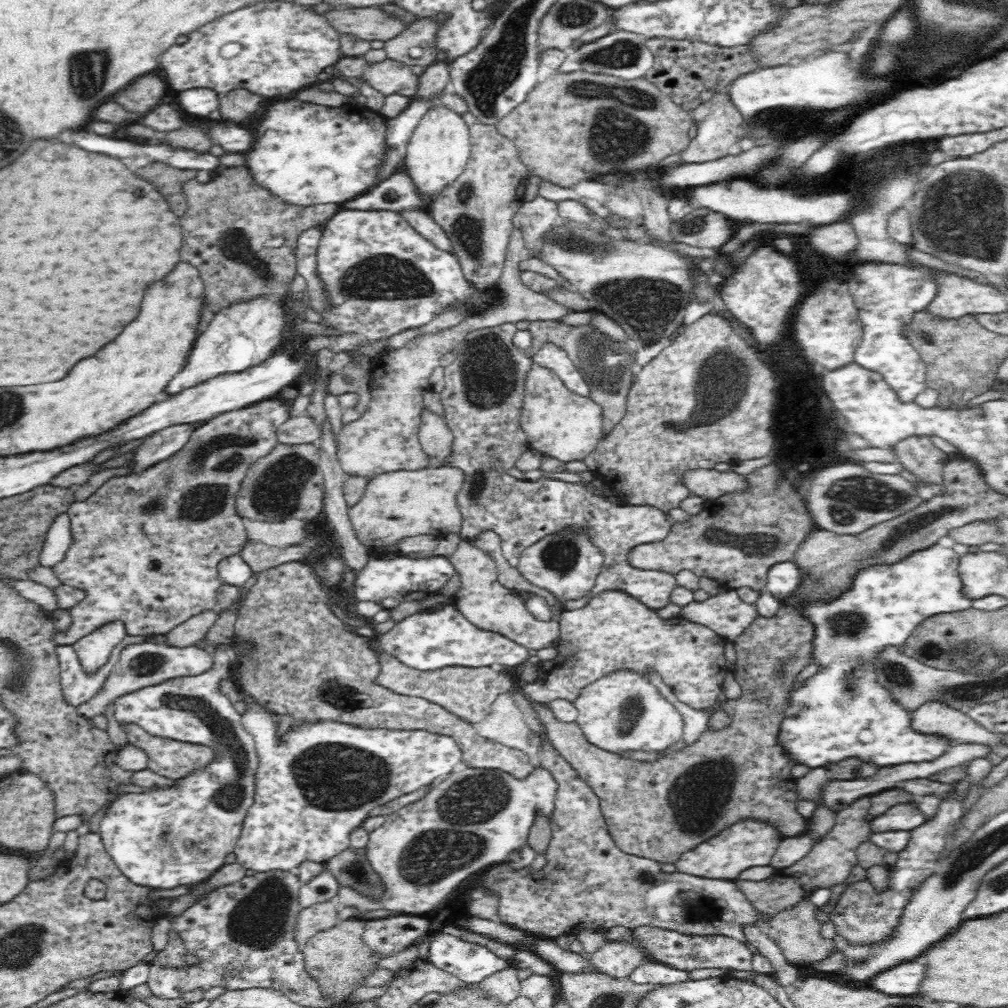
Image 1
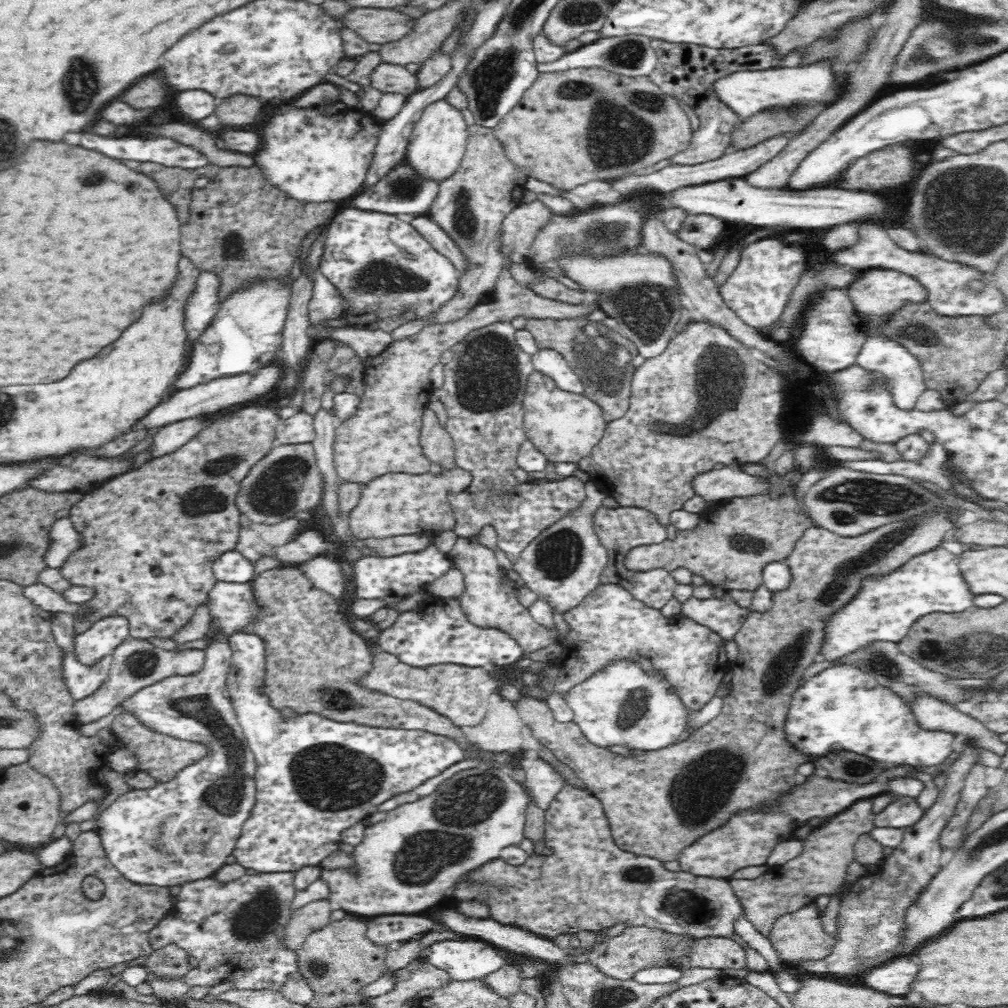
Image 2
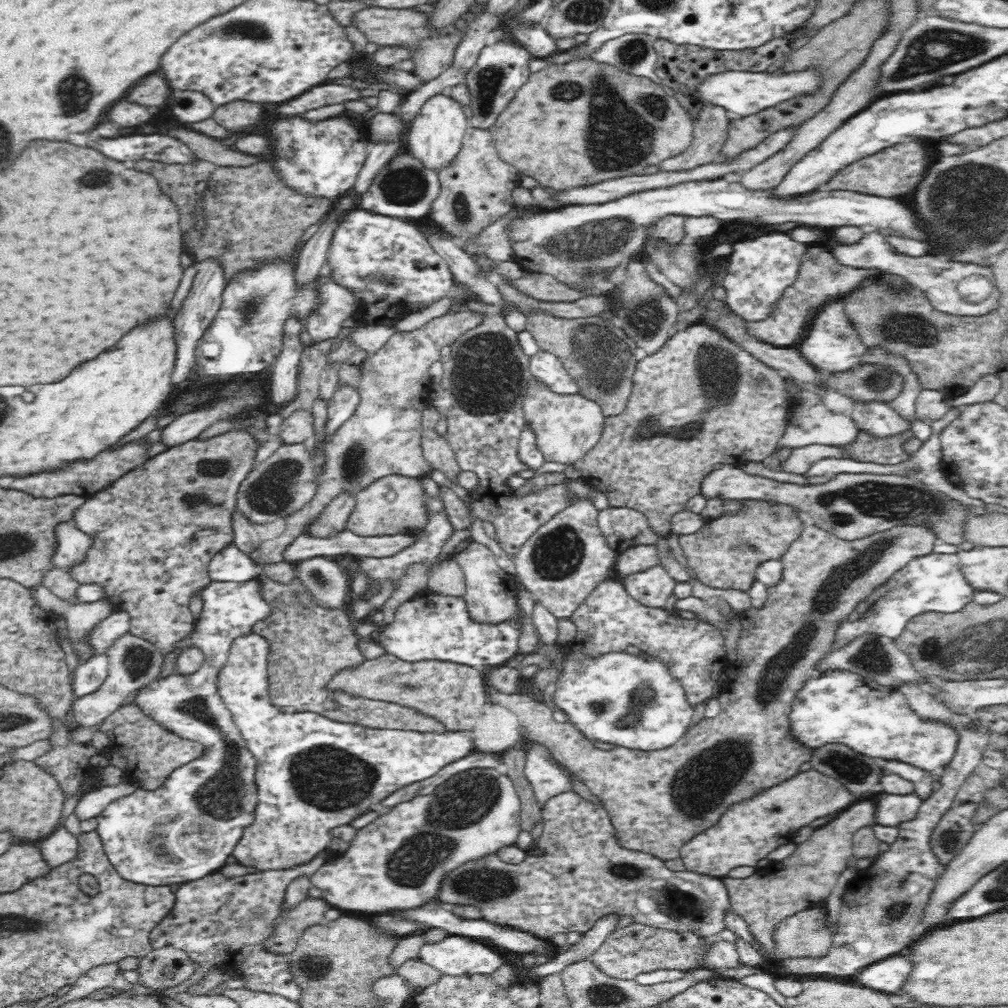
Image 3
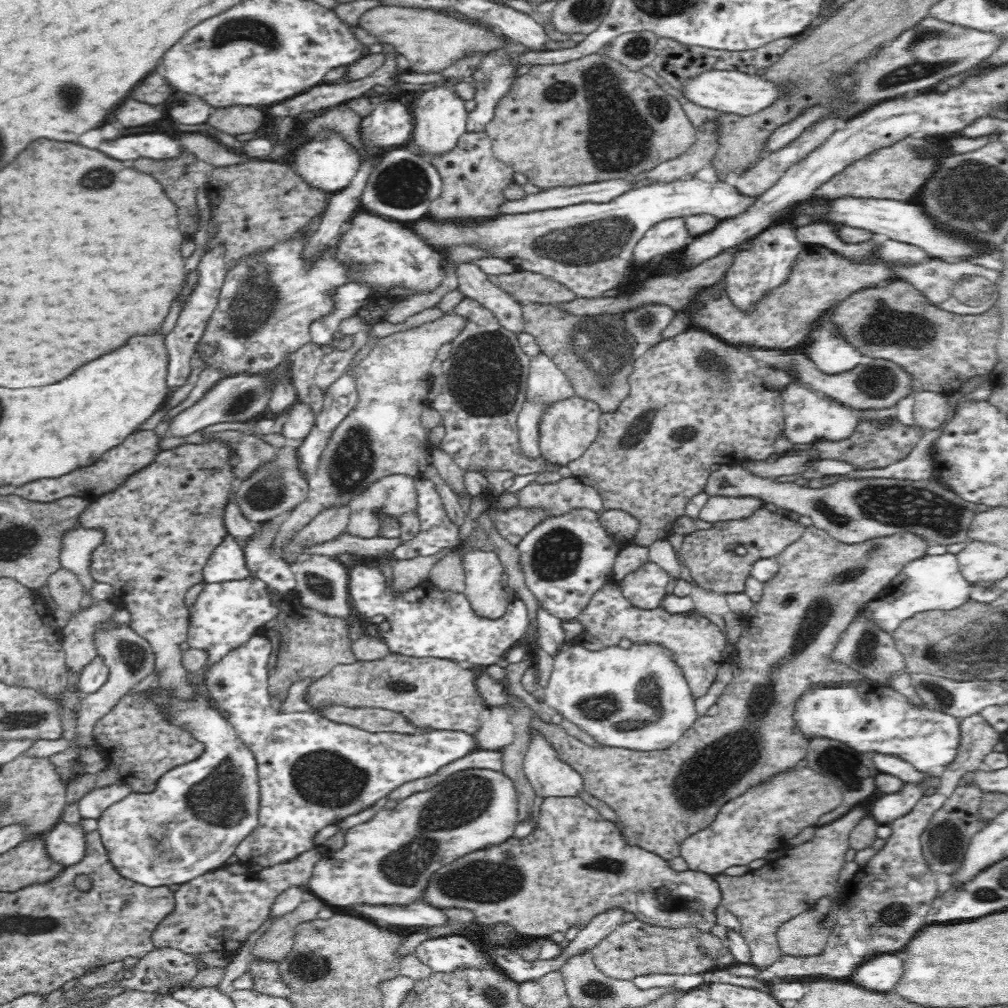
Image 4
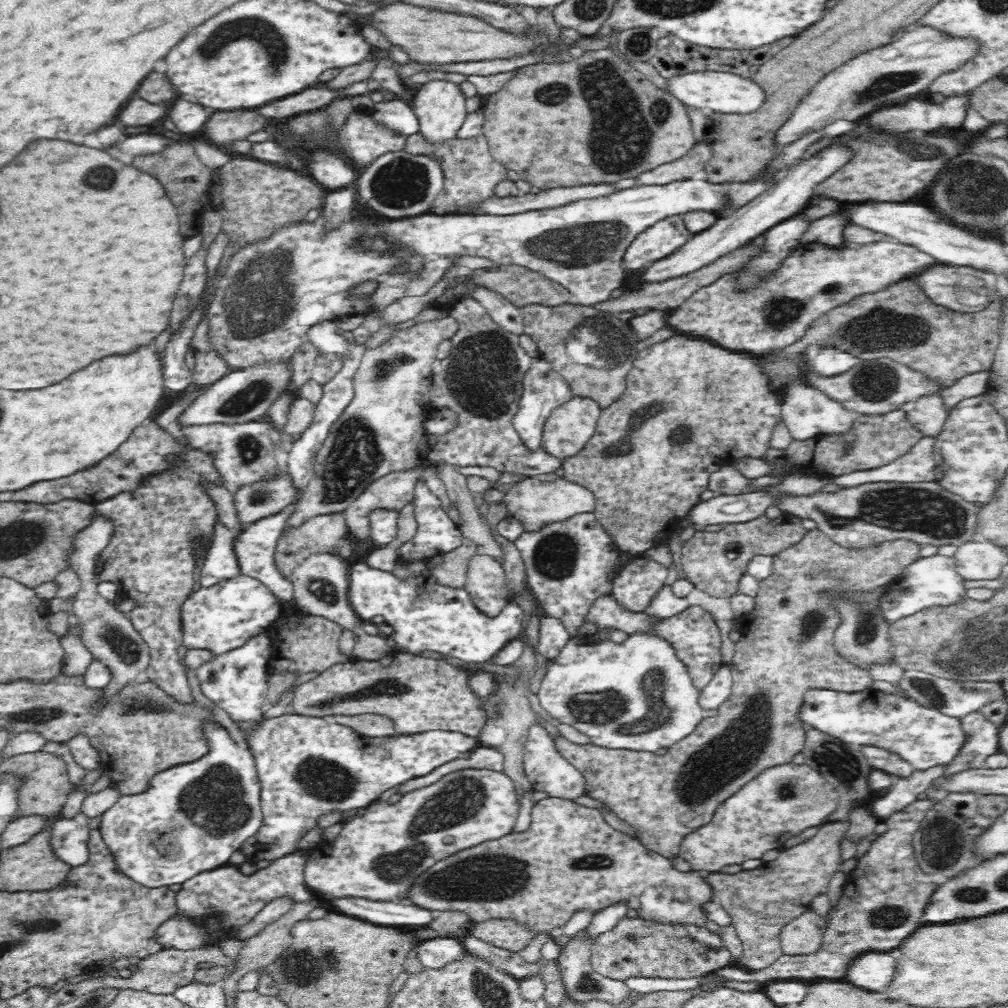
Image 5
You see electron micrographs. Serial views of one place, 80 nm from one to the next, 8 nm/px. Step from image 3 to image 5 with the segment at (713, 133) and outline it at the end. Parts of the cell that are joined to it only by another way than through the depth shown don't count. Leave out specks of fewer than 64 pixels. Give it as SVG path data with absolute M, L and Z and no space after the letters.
M705 140L697 142L686 155L674 162L660 165L643 172L634 178L636 184L642 185L664 185L670 182L692 179L696 172L700 172L704 165L710 160L712 151L708 148L709 143Z

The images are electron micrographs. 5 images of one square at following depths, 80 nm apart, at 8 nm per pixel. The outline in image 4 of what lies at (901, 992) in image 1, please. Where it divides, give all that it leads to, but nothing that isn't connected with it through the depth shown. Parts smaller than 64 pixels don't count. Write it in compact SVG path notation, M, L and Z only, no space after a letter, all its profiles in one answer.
M877 954L862 961L850 975L850 980L870 991L892 990L900 978L900 960L892 954Z

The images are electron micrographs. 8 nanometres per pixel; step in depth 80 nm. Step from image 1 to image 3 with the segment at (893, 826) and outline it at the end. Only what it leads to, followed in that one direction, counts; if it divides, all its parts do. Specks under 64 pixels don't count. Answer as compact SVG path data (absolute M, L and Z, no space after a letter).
M880 794L880 800L875 804L875 824L897 826L901 821L911 821L917 815L922 803L916 794L906 796Z

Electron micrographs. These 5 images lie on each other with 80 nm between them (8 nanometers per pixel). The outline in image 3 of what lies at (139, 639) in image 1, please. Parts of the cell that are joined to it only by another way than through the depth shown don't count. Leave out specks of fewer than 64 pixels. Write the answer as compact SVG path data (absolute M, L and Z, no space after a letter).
M94 655L85 662L79 662L72 674L73 694L75 698L93 693L108 676L108 655Z

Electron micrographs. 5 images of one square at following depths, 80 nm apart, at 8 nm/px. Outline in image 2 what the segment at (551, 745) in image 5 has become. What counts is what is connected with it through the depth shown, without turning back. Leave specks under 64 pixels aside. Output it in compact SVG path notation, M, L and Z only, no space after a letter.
M541 758L525 771L524 781L521 782L517 782L509 773L486 766L458 771L437 786L432 794L401 804L388 811L383 821L366 827L362 843L354 850L354 860L360 872L358 876L350 876L350 872L344 869L323 869L320 878L330 884L329 900L347 914L362 916L424 912L442 902L444 892L448 892L448 884L452 884L460 872L468 872L468 868L476 868L476 864L501 860L500 852L504 848L519 846L525 838L527 808L532 804L548 810L563 786L562 775Z

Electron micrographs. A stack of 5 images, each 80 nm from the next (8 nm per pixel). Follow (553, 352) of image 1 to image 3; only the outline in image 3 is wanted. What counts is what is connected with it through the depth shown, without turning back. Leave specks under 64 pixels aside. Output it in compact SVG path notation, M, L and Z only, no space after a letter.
M538 351L531 357L532 381L549 387L554 395L576 395L577 382L571 377L562 361L552 352Z

